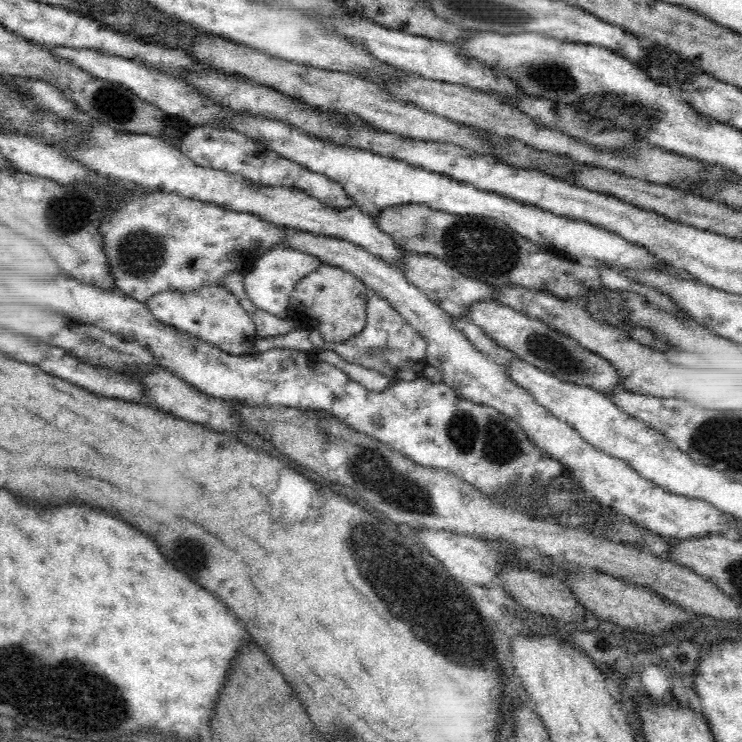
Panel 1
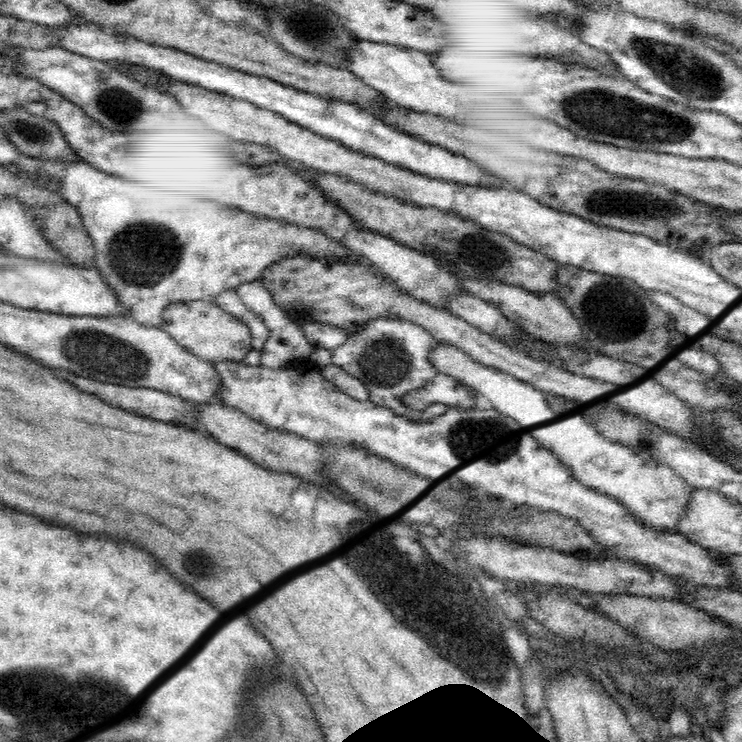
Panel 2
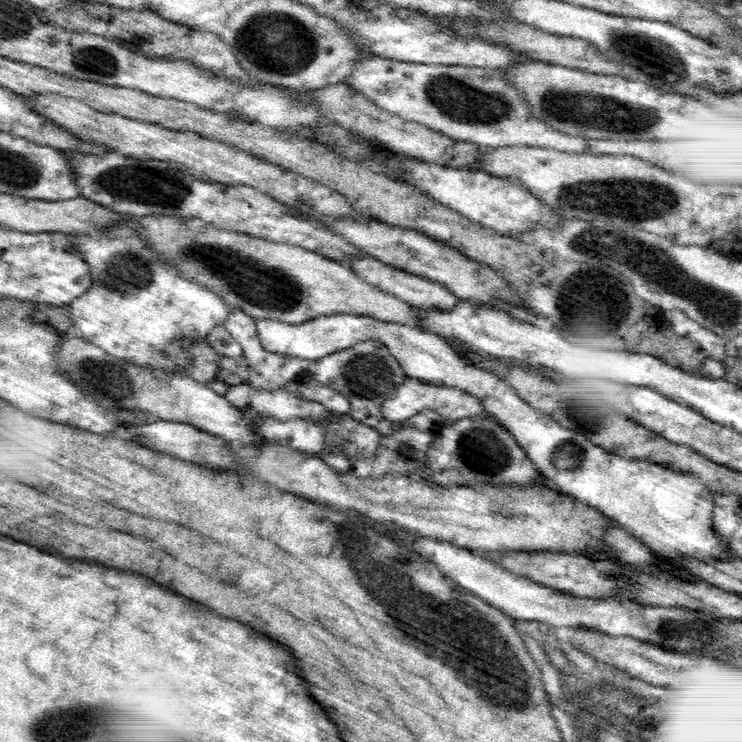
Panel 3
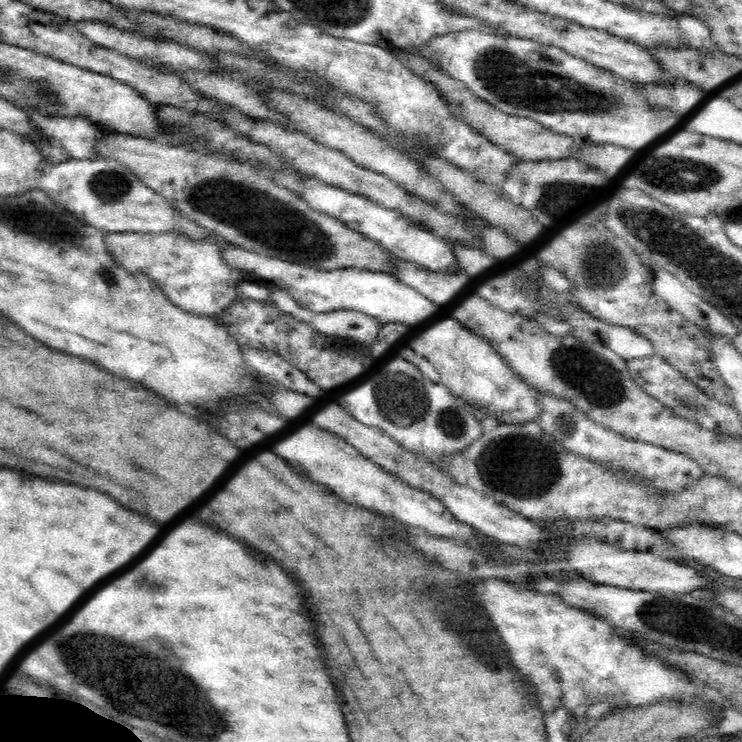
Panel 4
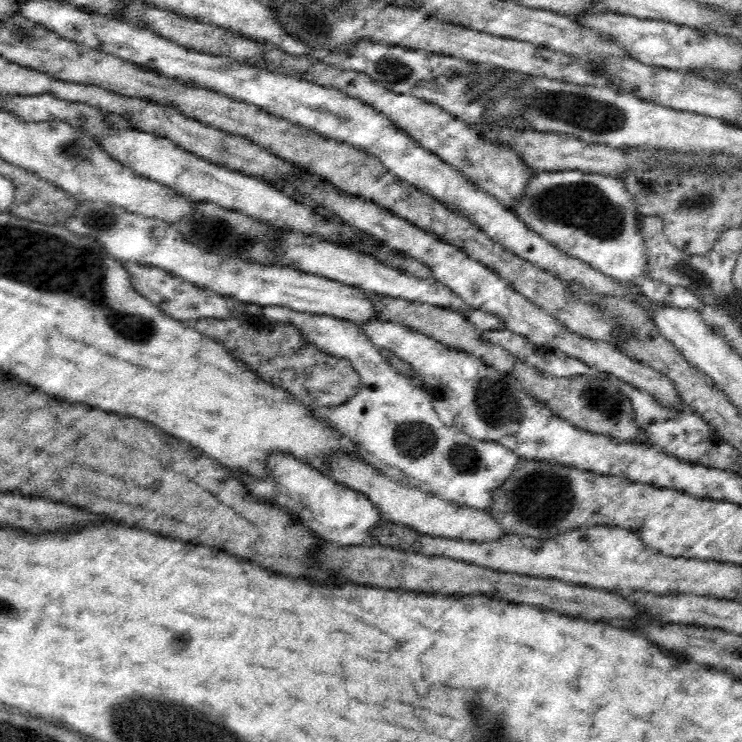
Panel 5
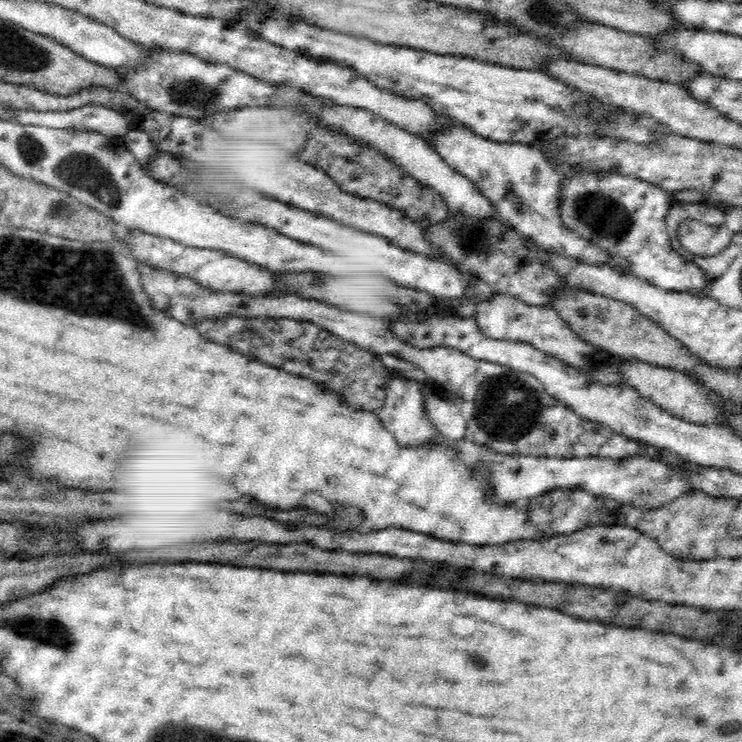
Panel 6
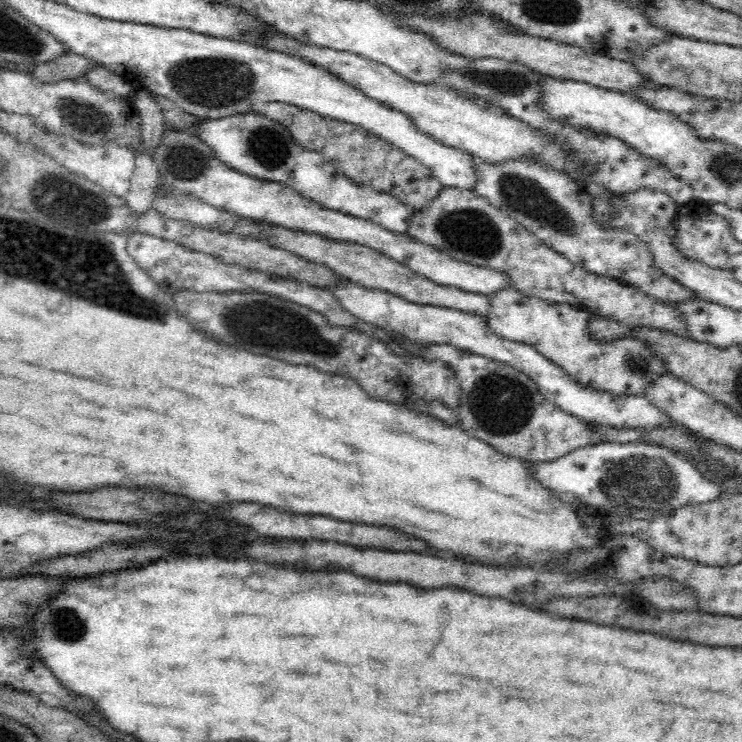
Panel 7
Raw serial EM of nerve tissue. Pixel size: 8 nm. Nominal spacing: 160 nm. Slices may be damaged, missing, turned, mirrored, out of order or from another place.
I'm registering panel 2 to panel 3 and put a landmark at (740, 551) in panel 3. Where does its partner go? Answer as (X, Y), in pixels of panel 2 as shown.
(736, 553)

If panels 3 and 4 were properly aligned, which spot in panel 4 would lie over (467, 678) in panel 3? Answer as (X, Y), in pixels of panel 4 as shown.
(444, 639)

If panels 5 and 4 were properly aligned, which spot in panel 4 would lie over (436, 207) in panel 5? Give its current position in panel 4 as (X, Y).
(456, 195)

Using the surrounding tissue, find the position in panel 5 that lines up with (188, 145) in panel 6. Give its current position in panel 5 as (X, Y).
(187, 133)

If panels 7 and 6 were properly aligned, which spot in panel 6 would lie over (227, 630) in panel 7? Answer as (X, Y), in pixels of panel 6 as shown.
(241, 641)

